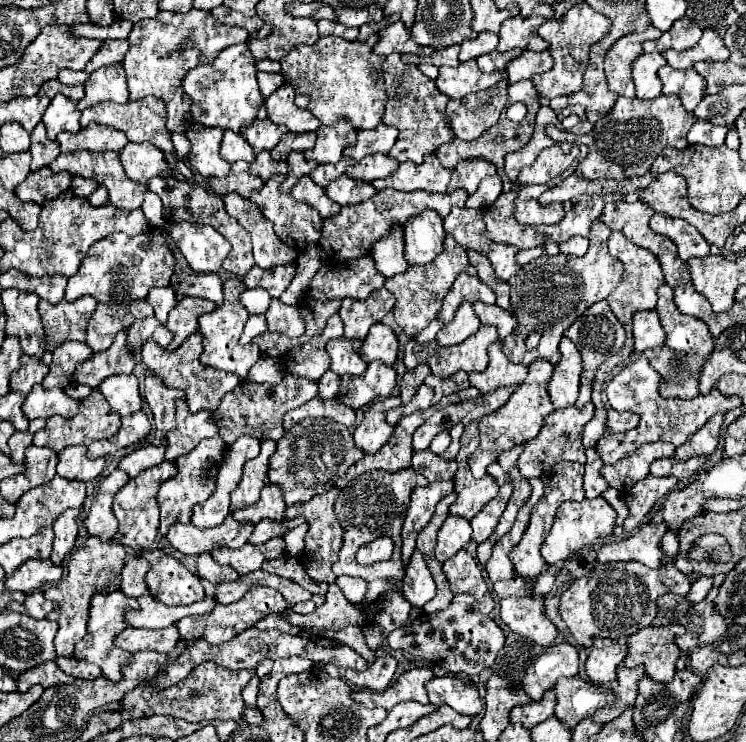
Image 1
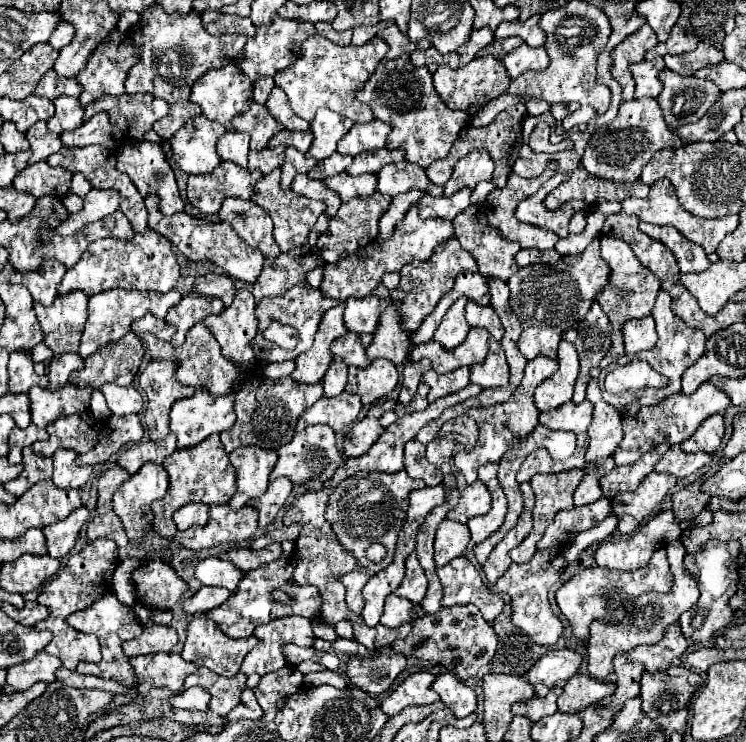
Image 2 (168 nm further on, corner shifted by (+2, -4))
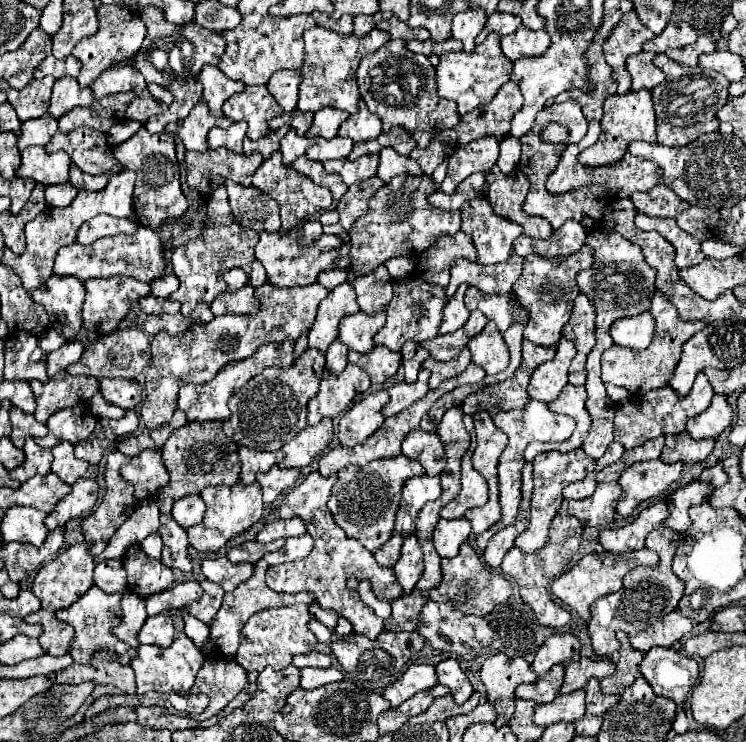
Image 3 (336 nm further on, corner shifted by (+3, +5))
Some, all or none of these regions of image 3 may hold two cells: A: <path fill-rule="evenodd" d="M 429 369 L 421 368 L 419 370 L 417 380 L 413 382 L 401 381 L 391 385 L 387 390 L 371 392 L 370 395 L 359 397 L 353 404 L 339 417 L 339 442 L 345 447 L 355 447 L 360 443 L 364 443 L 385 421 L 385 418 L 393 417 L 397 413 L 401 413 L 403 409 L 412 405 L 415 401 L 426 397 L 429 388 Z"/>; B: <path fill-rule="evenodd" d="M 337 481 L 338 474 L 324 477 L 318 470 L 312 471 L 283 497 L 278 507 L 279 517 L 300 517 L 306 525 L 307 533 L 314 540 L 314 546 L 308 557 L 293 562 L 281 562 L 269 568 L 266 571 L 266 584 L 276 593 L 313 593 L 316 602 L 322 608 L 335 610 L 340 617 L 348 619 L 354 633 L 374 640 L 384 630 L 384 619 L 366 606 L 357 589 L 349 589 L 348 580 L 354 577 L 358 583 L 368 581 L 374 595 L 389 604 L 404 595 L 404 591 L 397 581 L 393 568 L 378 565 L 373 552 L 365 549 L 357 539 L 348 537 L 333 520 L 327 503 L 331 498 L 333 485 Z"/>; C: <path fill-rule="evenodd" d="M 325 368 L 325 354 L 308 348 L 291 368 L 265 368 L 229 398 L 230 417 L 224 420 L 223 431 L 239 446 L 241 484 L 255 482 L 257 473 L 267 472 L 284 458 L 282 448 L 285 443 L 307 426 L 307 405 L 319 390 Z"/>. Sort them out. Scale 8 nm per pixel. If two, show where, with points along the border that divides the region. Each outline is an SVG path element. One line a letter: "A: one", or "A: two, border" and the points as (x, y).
A: two, border (386, 390), (389, 399), (381, 409), (381, 414), (384, 418)
B: one
C: two, border (239, 447), (244, 445), (265, 451), (281, 450)

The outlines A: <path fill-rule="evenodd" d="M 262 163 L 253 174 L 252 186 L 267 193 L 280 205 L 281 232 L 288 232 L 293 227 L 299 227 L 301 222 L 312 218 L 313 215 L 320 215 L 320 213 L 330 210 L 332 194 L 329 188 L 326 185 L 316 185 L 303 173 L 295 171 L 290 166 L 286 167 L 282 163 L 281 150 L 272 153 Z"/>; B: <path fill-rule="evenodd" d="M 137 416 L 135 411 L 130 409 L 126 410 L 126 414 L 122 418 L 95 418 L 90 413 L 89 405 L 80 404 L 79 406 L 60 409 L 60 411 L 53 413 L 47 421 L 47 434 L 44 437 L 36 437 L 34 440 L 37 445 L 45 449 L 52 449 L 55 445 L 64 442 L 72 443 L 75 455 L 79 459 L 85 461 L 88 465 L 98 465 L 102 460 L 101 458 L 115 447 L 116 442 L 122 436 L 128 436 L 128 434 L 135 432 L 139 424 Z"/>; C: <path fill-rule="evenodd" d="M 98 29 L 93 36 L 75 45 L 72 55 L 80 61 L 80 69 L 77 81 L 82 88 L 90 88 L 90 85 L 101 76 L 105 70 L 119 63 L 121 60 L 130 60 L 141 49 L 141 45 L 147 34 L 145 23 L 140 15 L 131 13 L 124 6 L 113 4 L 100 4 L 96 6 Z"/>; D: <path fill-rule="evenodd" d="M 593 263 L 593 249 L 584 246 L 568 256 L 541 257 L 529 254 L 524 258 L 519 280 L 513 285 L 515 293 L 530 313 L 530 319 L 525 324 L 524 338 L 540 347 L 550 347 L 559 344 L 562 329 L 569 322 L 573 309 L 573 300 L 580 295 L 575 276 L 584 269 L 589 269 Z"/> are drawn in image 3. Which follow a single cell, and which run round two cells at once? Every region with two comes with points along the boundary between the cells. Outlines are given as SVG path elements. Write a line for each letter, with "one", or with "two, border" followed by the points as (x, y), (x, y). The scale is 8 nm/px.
A: one
B: two, border (96, 418), (92, 431), (74, 446)
C: one
D: one

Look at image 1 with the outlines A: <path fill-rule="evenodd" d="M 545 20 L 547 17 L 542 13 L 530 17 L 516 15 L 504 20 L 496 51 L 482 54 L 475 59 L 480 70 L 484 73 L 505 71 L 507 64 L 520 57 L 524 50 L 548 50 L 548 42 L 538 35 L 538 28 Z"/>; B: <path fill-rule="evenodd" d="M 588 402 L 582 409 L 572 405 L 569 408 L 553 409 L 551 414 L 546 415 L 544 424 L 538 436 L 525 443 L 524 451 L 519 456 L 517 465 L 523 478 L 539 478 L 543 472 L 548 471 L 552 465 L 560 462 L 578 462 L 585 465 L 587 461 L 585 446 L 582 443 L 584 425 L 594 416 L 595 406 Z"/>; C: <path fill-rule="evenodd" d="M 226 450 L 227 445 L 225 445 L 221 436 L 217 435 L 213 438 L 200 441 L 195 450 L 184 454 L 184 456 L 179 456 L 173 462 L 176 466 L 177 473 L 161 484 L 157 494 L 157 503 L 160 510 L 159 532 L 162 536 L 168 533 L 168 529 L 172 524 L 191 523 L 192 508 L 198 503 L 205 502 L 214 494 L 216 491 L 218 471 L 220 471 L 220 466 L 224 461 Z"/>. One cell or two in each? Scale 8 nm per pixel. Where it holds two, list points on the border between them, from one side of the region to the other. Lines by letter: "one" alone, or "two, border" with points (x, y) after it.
A: two, border (522, 50), (519, 47), (513, 47), (503, 51), (496, 51)
B: one
C: one

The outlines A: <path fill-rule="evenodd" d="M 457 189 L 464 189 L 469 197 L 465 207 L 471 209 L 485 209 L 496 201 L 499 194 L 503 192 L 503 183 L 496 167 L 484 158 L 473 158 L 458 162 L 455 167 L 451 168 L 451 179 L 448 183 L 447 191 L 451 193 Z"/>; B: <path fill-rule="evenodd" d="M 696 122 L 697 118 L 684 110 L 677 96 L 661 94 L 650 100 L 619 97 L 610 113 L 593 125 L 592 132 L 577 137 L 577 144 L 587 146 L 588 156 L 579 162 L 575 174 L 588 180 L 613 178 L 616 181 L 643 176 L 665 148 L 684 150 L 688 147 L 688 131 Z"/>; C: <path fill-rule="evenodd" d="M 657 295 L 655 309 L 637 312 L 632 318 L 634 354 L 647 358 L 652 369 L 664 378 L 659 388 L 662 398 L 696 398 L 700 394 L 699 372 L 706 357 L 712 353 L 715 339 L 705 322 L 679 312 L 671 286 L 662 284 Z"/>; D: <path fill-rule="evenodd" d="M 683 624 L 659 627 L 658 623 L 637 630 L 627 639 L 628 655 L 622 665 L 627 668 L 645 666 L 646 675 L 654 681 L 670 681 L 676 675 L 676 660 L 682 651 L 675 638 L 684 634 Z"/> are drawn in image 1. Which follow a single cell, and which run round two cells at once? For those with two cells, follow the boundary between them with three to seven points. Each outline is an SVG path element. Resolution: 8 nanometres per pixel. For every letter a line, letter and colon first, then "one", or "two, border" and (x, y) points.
A: two, border (497, 171), (491, 176), (486, 176), (469, 195)
B: one
C: two, border (655, 308), (663, 329), (664, 340), (660, 345), (644, 349), (637, 355)
D: one

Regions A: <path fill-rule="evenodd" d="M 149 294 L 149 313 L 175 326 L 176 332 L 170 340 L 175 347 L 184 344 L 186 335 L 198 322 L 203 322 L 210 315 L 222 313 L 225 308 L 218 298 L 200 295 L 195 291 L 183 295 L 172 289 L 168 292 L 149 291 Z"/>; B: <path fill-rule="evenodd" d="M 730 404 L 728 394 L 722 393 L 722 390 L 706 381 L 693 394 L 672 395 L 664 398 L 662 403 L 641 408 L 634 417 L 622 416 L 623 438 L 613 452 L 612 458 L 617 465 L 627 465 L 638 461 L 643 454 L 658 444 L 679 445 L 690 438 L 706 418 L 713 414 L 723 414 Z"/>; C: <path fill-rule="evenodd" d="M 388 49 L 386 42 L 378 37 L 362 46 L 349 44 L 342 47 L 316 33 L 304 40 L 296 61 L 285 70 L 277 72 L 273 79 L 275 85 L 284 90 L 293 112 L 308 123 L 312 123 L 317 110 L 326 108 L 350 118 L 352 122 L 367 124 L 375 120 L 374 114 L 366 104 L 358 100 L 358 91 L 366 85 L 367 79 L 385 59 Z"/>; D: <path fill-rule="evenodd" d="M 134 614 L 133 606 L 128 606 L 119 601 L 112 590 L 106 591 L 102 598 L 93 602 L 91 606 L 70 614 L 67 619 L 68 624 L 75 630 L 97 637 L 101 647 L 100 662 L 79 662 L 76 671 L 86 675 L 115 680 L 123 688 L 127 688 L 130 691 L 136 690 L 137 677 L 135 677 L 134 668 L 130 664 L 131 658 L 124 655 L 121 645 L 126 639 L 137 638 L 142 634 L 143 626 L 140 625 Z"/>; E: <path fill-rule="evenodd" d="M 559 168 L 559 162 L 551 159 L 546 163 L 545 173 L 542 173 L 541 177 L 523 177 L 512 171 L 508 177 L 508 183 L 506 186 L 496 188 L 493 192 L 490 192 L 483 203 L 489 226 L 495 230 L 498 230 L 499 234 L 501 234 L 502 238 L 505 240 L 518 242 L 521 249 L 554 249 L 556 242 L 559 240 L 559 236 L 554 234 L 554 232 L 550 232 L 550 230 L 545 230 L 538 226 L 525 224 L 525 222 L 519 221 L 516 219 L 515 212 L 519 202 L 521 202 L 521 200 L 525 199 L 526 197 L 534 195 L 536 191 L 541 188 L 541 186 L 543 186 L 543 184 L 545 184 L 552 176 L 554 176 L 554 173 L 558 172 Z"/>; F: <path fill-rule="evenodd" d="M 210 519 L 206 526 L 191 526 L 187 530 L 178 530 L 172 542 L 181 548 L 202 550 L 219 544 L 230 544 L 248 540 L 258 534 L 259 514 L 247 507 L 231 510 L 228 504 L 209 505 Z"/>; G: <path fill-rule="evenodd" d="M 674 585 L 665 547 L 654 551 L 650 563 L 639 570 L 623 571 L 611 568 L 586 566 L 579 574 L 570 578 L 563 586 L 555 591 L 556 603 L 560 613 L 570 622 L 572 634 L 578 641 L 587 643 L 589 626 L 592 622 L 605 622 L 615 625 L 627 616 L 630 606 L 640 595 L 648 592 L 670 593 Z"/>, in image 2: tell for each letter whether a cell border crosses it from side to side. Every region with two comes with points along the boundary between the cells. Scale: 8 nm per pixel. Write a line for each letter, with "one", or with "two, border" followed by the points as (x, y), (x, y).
A: two, border (183, 295), (165, 314), (165, 318)
B: one
C: one
D: one
E: one
F: one
G: one

